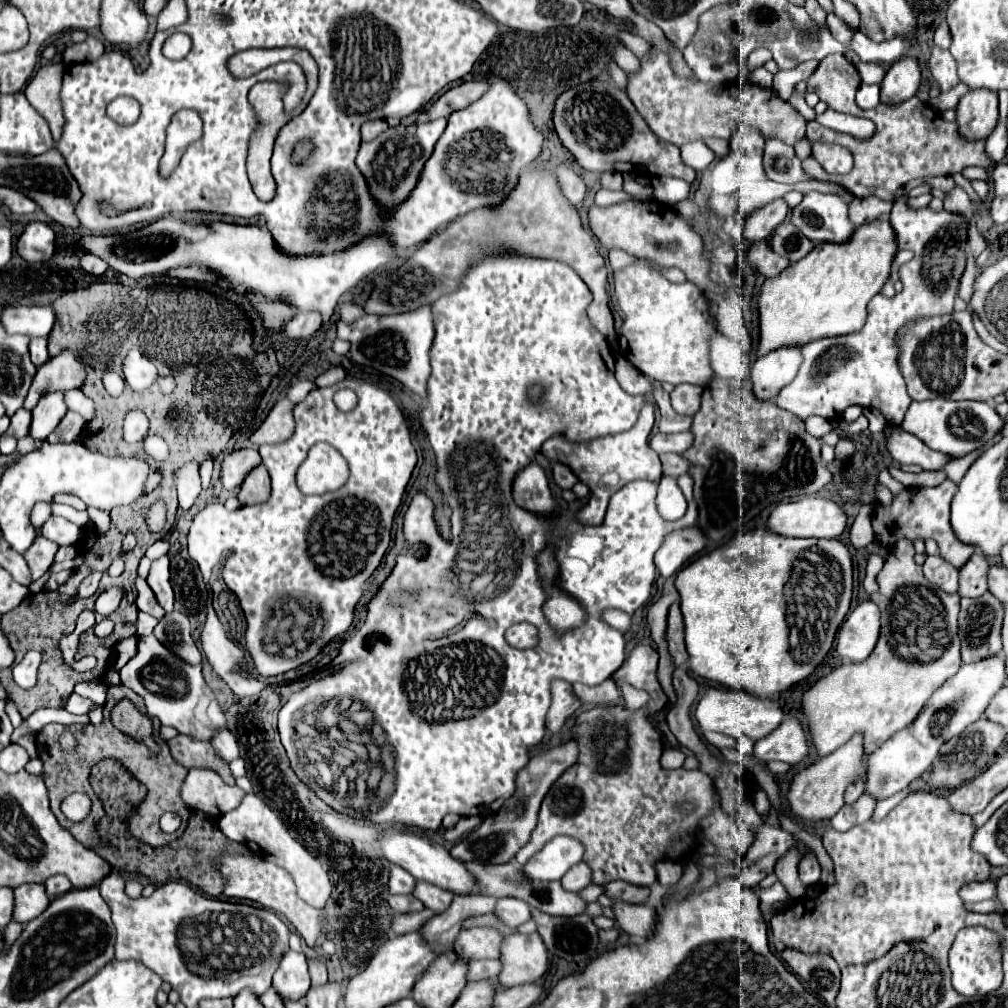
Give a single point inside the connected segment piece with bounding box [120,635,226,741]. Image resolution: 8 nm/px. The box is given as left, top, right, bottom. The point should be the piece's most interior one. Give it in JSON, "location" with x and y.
{"location":[173,691]}

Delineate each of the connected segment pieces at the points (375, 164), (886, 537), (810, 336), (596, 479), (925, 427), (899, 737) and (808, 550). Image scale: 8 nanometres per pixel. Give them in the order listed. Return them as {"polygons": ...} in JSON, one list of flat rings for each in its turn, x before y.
{"polygons":[[[436,119,428,123,410,123,410,125,400,123,398,127,388,127,376,139,360,145,356,165,366,177,370,185,370,193,378,203,390,209,402,203,410,195,426,159,432,155,432,149,440,139,440,135,444,133,444,129,446,129,446,119]],[[946,479,944,483,936,485,936,487,914,487,914,489,904,489,900,495,894,495,894,501,890,507,880,505,876,499,874,503,874,513,872,513,872,527,874,527,874,539,876,543,888,551,888,547,894,547,898,539,906,537,914,542,917,538,926,539,932,537,938,547,940,547,940,555,952,563,954,567,962,567,966,563,966,559,970,559,970,555,976,551,976,547,970,547,968,543,962,543,950,525,950,503,952,497,956,493,956,483,952,483,950,479]],[[888,219,862,225,844,245,818,243,806,259,792,263,782,275,766,279,758,291,760,339,756,357,780,347,804,347,822,337,836,337,858,331,866,321,868,301,880,293,890,277,896,237]],[[646,405,640,411,636,425,626,433,606,435,602,439,594,439,588,443,576,443,576,445,568,443,562,437,552,437,542,445,540,451,546,459,560,461,578,477,578,481,582,481,590,487,590,493,592,493,590,511,576,513,576,519,580,521,580,525,590,525,590,527,600,525,604,521,604,515,606,515,608,499,612,497,612,493,616,493,626,483,636,481,636,479,658,481,662,477,662,465,660,465,658,453,652,451,648,445,648,435,652,431,652,425,654,425,654,407]],[[926,399,912,401,902,421,902,429,916,435,930,449,944,451,952,457,962,457,974,449,984,449,1002,429,1004,419,994,411,994,407,986,401,950,401,950,399]],[[1002,655,988,657,980,663,962,665,954,677,944,681,944,685,938,691,934,691,934,695,922,707,920,715,914,719,914,723,910,723,910,727,904,727,902,731,894,733,868,757,868,769,864,775,866,793,880,801,896,795,910,783,918,781,928,771,932,761,938,757,940,747,948,739,960,735,970,723,978,721,984,715,988,701,1004,685,1004,679,1006,667]],[[758,527,752,531,746,531,744,541,736,539,730,545,724,545,720,549,710,551,708,555,698,557,696,561,688,563,678,575,676,575,676,589,680,593,680,607,684,613,684,641,686,649,690,655,690,669,694,675,716,681,720,685,732,687,732,689,742,689,748,691,756,697,774,697,782,691,786,691,790,685,802,681,808,677,816,665,824,659,828,649,832,647,832,641,836,637,836,631,840,623,844,621,848,609,850,609,850,599,852,599,852,557,848,547,838,541,838,539,794,539,794,537,782,537,770,533,766,527]]]}

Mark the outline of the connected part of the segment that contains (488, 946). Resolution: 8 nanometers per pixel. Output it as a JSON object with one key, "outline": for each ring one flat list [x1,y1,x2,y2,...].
{"outline":[[490,927,462,929,454,941,454,951,464,961,498,959,502,935]]}

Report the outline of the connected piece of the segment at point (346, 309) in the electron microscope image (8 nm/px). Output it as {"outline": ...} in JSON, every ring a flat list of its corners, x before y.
{"outline":[[346,301,346,303,342,303,342,307,340,307,340,317,346,321,346,323,352,323,352,321,356,321,356,319,360,319,360,315,364,315,366,311,358,305,358,303,352,303,352,301]]}

